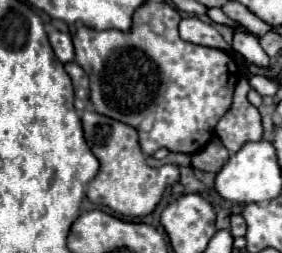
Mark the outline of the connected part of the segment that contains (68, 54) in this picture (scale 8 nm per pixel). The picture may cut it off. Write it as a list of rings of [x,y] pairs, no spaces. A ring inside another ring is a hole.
[[[51,32],[49,34],[49,42],[51,42],[51,48],[55,52],[55,56],[61,60],[61,62],[71,62],[75,58],[75,52],[73,52],[73,44],[71,44],[71,36],[65,34],[65,32]]]

